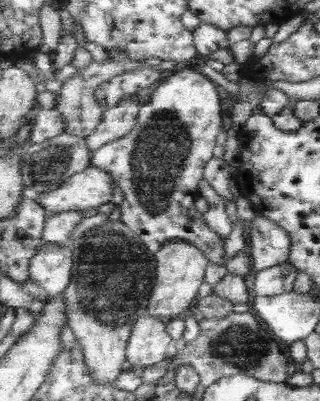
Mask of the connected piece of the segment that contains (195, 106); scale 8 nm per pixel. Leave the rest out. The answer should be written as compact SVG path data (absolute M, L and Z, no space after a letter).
M191 65L179 66L149 93L146 104L139 111L137 126L128 135L105 144L93 154L91 163L104 171L110 171L123 192L119 219L154 253L160 251L168 240L184 240L199 247L211 263L221 265L225 261L225 238L212 231L204 213L196 209L196 199L200 197L198 185L205 177L207 163L214 158L214 149L218 143L216 137L224 125L222 99L222 90L208 77Z

